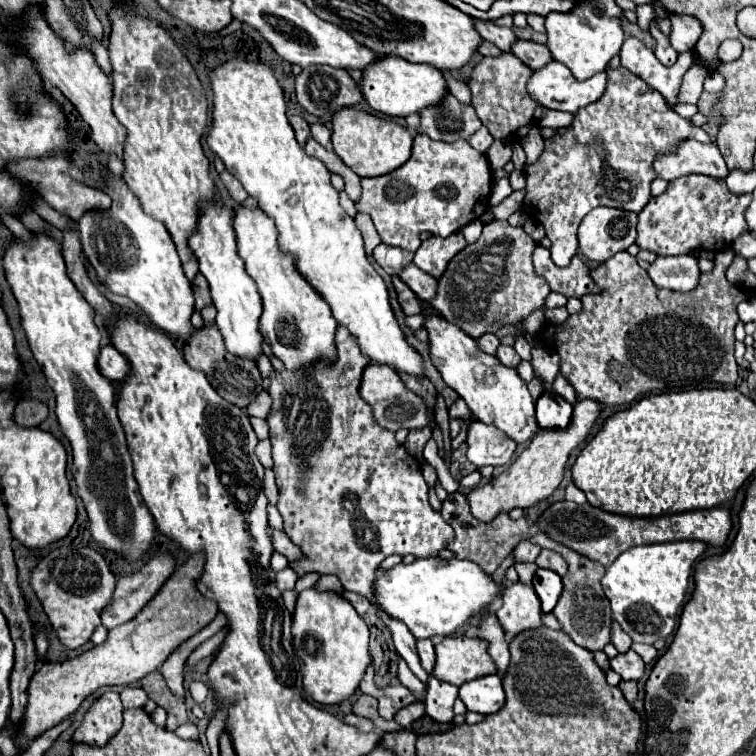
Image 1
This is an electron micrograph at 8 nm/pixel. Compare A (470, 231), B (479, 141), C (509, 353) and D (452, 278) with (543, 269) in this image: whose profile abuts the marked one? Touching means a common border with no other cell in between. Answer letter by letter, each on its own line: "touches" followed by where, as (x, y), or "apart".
A: apart
B: apart
C: apart
D: touches (536, 272)

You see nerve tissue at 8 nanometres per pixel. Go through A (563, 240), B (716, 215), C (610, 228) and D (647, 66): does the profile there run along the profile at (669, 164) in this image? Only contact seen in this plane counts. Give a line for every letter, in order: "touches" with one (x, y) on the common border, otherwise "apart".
A: touches (675, 151)
B: touches (698, 174)
C: apart
D: apart

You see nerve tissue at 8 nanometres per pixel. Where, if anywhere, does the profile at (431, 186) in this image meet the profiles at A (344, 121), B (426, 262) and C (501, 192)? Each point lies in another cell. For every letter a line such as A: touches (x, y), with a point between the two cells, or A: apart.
A: touches (397, 167)
B: touches (447, 235)
C: touches (489, 193)

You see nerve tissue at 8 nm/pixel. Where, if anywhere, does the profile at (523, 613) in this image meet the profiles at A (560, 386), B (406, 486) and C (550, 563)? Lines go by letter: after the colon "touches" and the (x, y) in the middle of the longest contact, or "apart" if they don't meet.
A: apart
B: apart
C: apart

